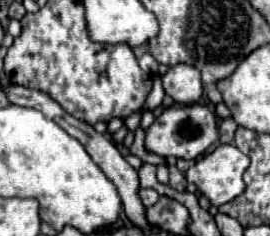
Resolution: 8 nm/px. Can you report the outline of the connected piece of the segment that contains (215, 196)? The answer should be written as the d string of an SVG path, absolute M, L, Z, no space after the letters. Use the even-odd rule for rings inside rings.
M221 144L211 154L199 158L185 176L213 206L221 206L245 190L243 172L247 166L247 154L243 154L235 144Z

